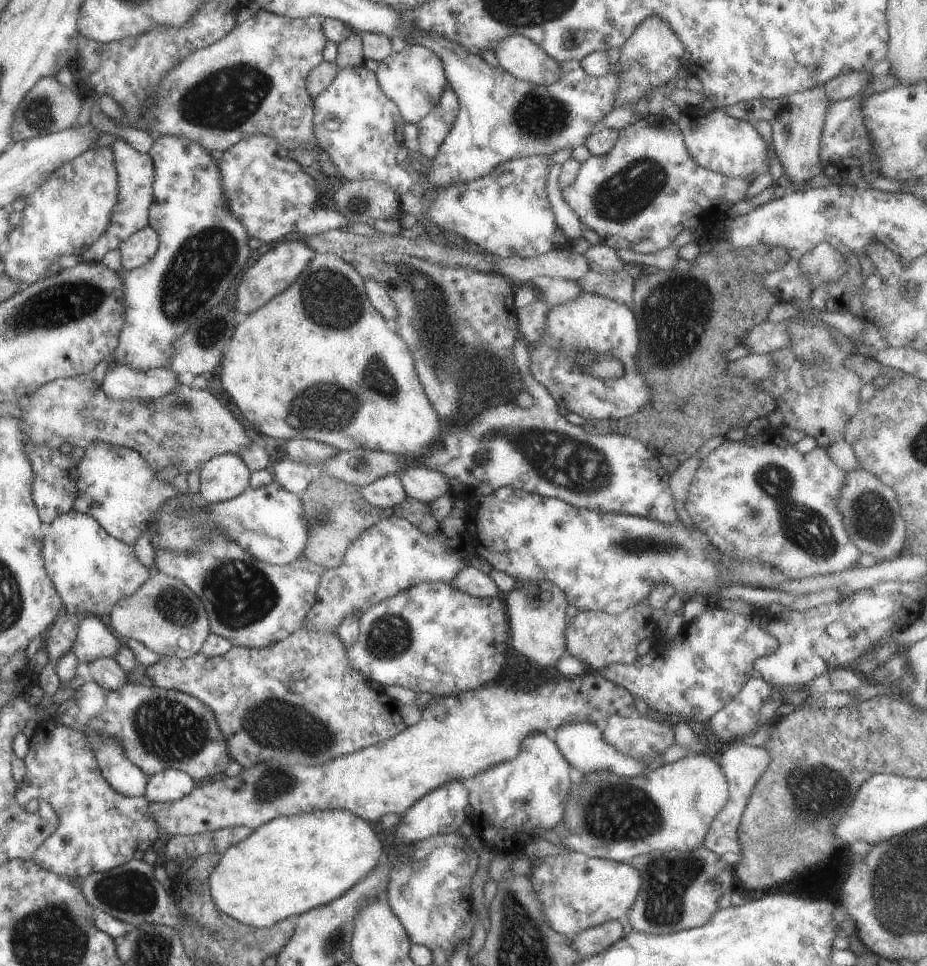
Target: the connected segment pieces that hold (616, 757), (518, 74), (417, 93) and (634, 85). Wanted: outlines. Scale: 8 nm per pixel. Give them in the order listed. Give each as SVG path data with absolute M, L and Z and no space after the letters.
M566 721L558 725L551 738L557 746L563 759L570 765L573 774L585 774L592 771L609 770L615 775L633 777L643 772L647 762L642 759L629 757L618 752L613 746L603 741L602 726L588 721Z
M522 35L505 36L492 51L499 67L515 79L531 81L534 86L558 80L558 64Z
M406 45L383 58L374 78L381 93L398 109L405 123L416 124L436 104L448 83L444 78L439 58L418 45Z
M651 14L635 28L635 31L619 47L619 66L622 68L621 74L616 74L618 78L618 88L614 101L614 108L625 102L637 103L639 99L646 95L659 83L675 82L675 72L680 68L680 59L684 52L683 44L677 38L674 31L668 24Z

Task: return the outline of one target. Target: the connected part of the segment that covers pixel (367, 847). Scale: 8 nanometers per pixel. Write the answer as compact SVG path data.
M329 810L314 811L311 814L301 813L299 815L276 817L269 820L266 824L253 830L247 838L241 840L238 844L228 847L223 853L219 854L219 861L216 862L207 880L208 894L216 910L239 923L261 929L271 927L281 920L288 919L289 916L299 916L311 908L316 908L342 896L347 890L350 890L355 884L358 884L368 872L371 871L379 856L381 856L381 844L370 828L371 824L363 821L346 811Z

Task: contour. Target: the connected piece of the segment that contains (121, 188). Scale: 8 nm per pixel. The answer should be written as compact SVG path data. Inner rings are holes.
M116 138L110 148L118 181L117 203L105 231L81 254L79 260L87 263L100 263L101 258L112 249L118 248L125 238L148 226L148 207L152 204L151 190L154 178L151 158L146 153L136 152L119 138Z

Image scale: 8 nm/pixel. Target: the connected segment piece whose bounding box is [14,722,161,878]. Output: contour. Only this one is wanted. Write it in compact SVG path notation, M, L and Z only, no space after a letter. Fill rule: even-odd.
M41 724L51 726L43 732L41 740L35 743L35 736L28 740L29 750L23 758L25 777L16 784L14 802L25 805L30 800L46 801L56 815L57 827L47 836L30 855L36 867L57 875L83 878L92 873L104 872L117 865L123 865L130 859L141 859L152 848L154 841L161 838L158 827L150 816L150 804L143 796L129 797L119 795L98 773L92 753L84 744L85 736L77 730L61 724Z

